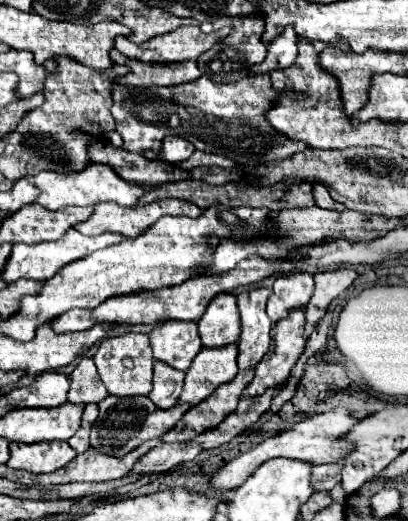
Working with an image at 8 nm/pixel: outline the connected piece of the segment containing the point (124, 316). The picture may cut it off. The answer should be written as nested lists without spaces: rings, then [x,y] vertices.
[[[249,257],[241,263],[237,263],[235,269],[227,271],[227,273],[217,273],[217,275],[201,275],[195,279],[189,279],[181,285],[175,287],[165,287],[165,289],[157,289],[157,291],[143,291],[139,295],[121,295],[121,297],[111,297],[109,301],[103,301],[99,307],[95,309],[73,309],[63,313],[61,317],[53,319],[51,325],[57,333],[69,333],[69,331],[85,331],[91,329],[95,325],[103,325],[103,323],[119,323],[119,325],[151,325],[151,323],[161,323],[161,321],[197,321],[209,301],[219,295],[219,293],[227,293],[235,287],[243,287],[243,285],[253,285],[263,281],[265,277],[275,273],[275,265],[259,259],[259,257]]]

